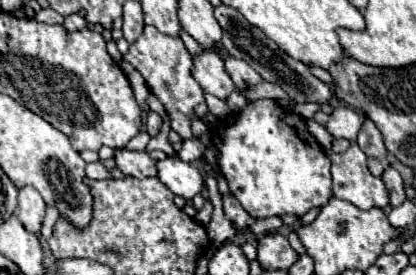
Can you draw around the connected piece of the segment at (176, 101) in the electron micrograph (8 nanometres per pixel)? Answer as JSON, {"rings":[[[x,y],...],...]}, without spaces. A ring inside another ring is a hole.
{"rings":[[[146,26],[142,36],[134,44],[130,44],[126,54],[119,53],[114,40],[107,42],[107,51],[116,62],[122,60],[129,62],[144,76],[150,92],[156,94],[160,98],[160,102],[166,106],[166,110],[170,112],[172,130],[176,130],[182,140],[192,138],[190,122],[194,120],[194,106],[204,100],[204,96],[202,96],[204,92],[202,92],[200,84],[190,74],[192,56],[186,50],[182,38],[162,34],[154,26]]]}

